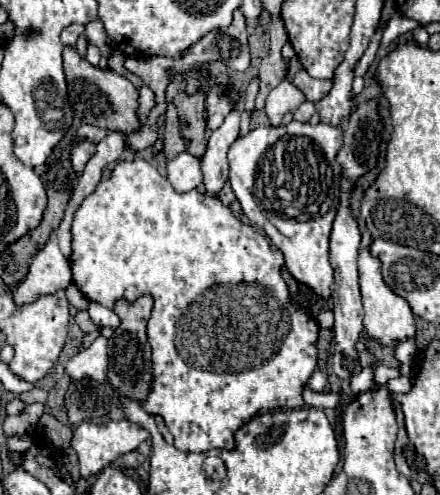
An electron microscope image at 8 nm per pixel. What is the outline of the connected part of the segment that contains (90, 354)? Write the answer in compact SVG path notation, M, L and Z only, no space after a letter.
M100 335L88 349L74 355L68 361L66 373L76 381L92 379L92 381L98 381L98 383L110 383L110 379L108 379L106 339Z

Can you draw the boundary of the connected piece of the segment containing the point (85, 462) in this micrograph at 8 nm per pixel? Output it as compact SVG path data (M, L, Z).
M122 419L122 421L108 421L108 423L92 423L92 421L86 421L86 423L80 423L74 431L74 437L72 437L72 449L78 453L78 459L80 459L80 473L82 477L90 477L90 475L98 475L104 467L108 467L114 459L118 459L120 455L124 453L130 453L134 451L142 441L146 441L150 437L148 431L144 431L142 427L130 423L128 419Z

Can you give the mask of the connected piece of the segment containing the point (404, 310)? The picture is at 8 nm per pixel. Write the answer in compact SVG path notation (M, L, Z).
M360 249L358 255L358 271L360 271L360 289L362 289L362 303L364 303L364 327L370 337L378 339L382 345L396 345L414 337L416 321L414 313L408 307L406 299L398 297L382 279L382 263L376 259L370 249Z

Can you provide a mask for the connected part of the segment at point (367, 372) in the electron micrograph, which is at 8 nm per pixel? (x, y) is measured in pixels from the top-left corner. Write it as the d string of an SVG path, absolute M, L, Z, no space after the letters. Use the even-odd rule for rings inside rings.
M372 365L362 369L360 375L352 377L352 395L356 393L364 393L366 389L372 389L374 387L374 381L372 381Z

